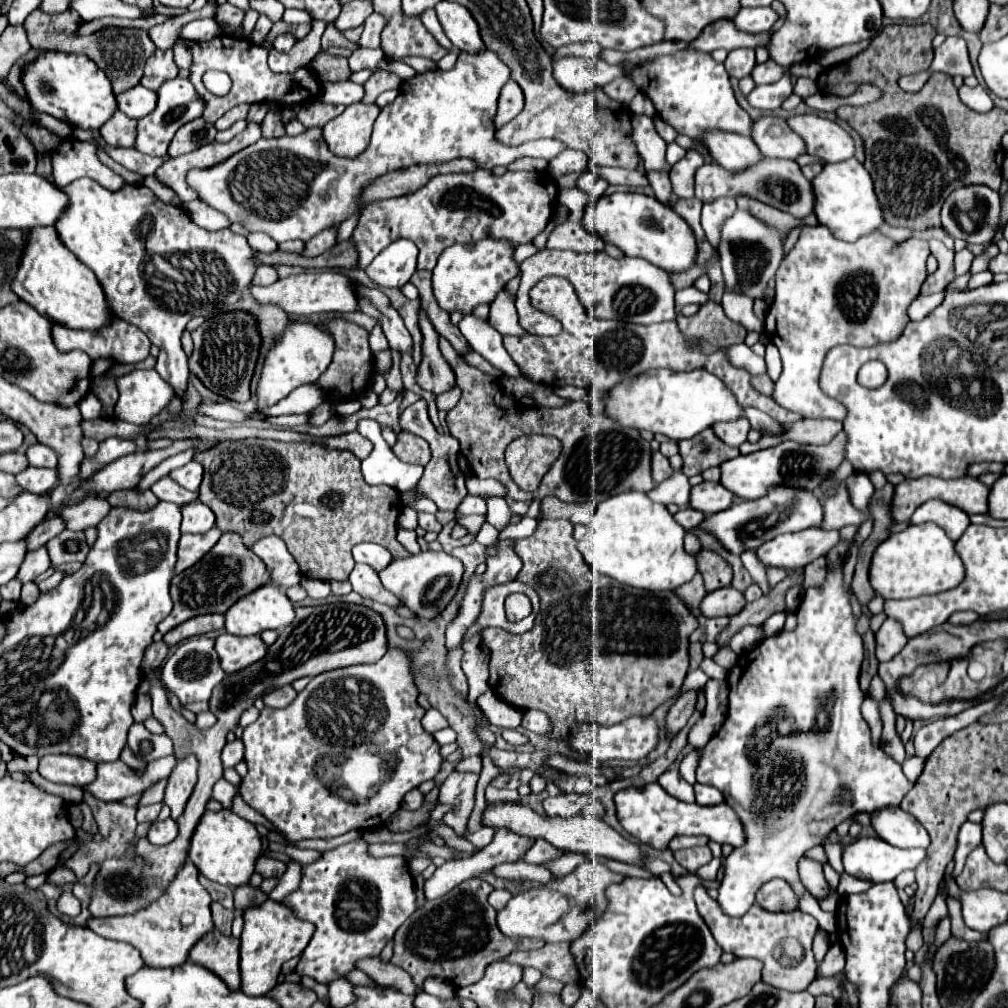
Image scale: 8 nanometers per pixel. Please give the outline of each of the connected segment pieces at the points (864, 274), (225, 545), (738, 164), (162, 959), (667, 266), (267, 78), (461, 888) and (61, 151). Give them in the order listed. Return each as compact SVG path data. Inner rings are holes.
M824 225L802 227L800 237L792 251L782 261L776 273L776 295L764 321L766 337L778 347L784 369L774 387L774 401L788 411L800 413L808 419L834 419L844 421L846 411L842 403L824 395L818 385L818 375L826 353L842 343L854 347L872 347L896 339L904 325L908 323L906 309L918 297L920 287L926 279L926 259L930 255L928 241L908 239L904 243L894 243L892 239L872 233L864 235L856 243L846 243L828 231Z
M224 533L220 537L220 541L190 569L178 573L172 579L172 601L174 601L174 609L172 613L158 625L160 633L168 633L170 629L174 629L176 625L204 615L204 613L226 613L238 599L242 599L244 595L252 593L256 587L262 585L270 585L272 583L272 575L266 569L264 561L254 555L254 553L244 547L240 535L236 533Z
M708 131L708 135L700 139L704 139L704 147L708 147L712 161L724 169L746 169L762 159L762 153L750 137L732 135L728 131Z
M186 861L166 893L150 907L124 917L90 917L88 927L106 939L130 943L140 951L148 967L176 967L188 959L194 943L214 929L210 917L212 899L210 893L200 885L199 874L198 869L190 861Z
M612 193L588 205L580 223L588 231L592 231L594 223L594 231L600 235L600 239L604 239L604 243L616 245L626 255L648 259L652 265L668 273L686 271L694 265L696 245L692 229L682 217L678 217L670 207L664 207L656 197L640 193Z
M216 37L212 41L204 41L204 43L196 43L196 41L186 41L190 45L192 51L193 63L190 70L189 80L196 87L196 93L204 99L204 115L202 119L206 123L214 123L216 119L220 119L228 109L240 105L240 103L280 103L280 107L294 107L306 101L312 101L318 97L320 93L320 81L316 77L316 73L312 73L308 67L300 67L296 73L286 73L286 75L274 75L268 69L266 57L268 57L268 49L244 41L244 39L236 39L236 37ZM208 69L216 69L216 71L224 71L232 77L232 89L226 97L214 97L212 93L208 93L202 85L202 75Z
M472 877L452 889L448 895L426 901L422 909L410 915L394 935L394 955L392 963L402 967L412 975L418 993L422 993L422 983L428 977L440 977L450 981L456 989L476 983L484 975L486 965L502 961L512 951L530 951L544 945L542 939L508 939L498 931L496 911L488 903L492 885L482 877Z
M66 139L52 153L52 167L54 167L54 183L60 189L80 177L90 177L108 191L118 191L124 187L124 179L98 159L96 147L92 143Z

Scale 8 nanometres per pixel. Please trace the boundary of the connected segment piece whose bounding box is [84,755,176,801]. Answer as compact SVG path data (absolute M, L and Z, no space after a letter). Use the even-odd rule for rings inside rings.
M172 755L150 761L146 771L138 771L138 773L122 761L98 763L96 779L88 783L84 791L88 791L100 801L122 801L124 797L144 793L156 781L160 781L162 777L168 777L174 765L176 765L176 759Z

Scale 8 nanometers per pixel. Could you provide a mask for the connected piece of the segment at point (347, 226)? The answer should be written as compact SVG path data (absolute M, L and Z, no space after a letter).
M356 211L356 215L352 215L352 219L346 219L346 221L342 223L338 241L344 241L344 239L350 239L350 237L352 237L352 231L354 231L354 227L356 227L356 219L358 219L358 217L360 217L360 211Z

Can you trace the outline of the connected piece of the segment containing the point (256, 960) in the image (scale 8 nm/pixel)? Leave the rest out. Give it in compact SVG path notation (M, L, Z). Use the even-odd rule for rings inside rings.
M266 901L260 907L252 907L244 911L244 931L240 937L240 991L248 995L266 995L270 989L276 987L280 967L290 961L292 957L298 957L310 937L312 937L314 925L308 921L298 919L290 907L276 903L276 901Z

